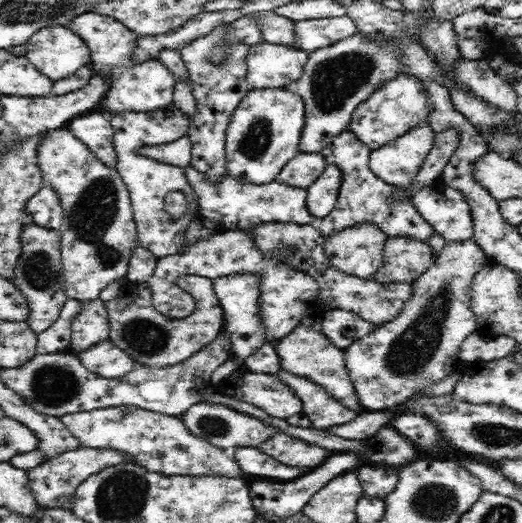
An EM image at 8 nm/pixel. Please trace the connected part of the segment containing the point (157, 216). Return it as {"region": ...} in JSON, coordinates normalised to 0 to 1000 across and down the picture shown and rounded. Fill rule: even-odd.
{"region":[[[326,197],[303,210],[274,218],[259,214],[218,218],[213,222],[213,233],[218,245],[216,272],[224,293],[222,321],[251,377],[255,413],[264,432],[264,470],[285,476],[303,495],[333,489],[345,484],[360,463],[370,421],[374,426],[393,423],[383,407],[383,375],[375,371],[351,319],[295,306],[276,296],[272,285],[322,273],[352,260],[360,220]],[[326,363],[341,363],[354,373],[358,394],[354,407],[347,413],[330,413],[312,394],[312,380]]]}

